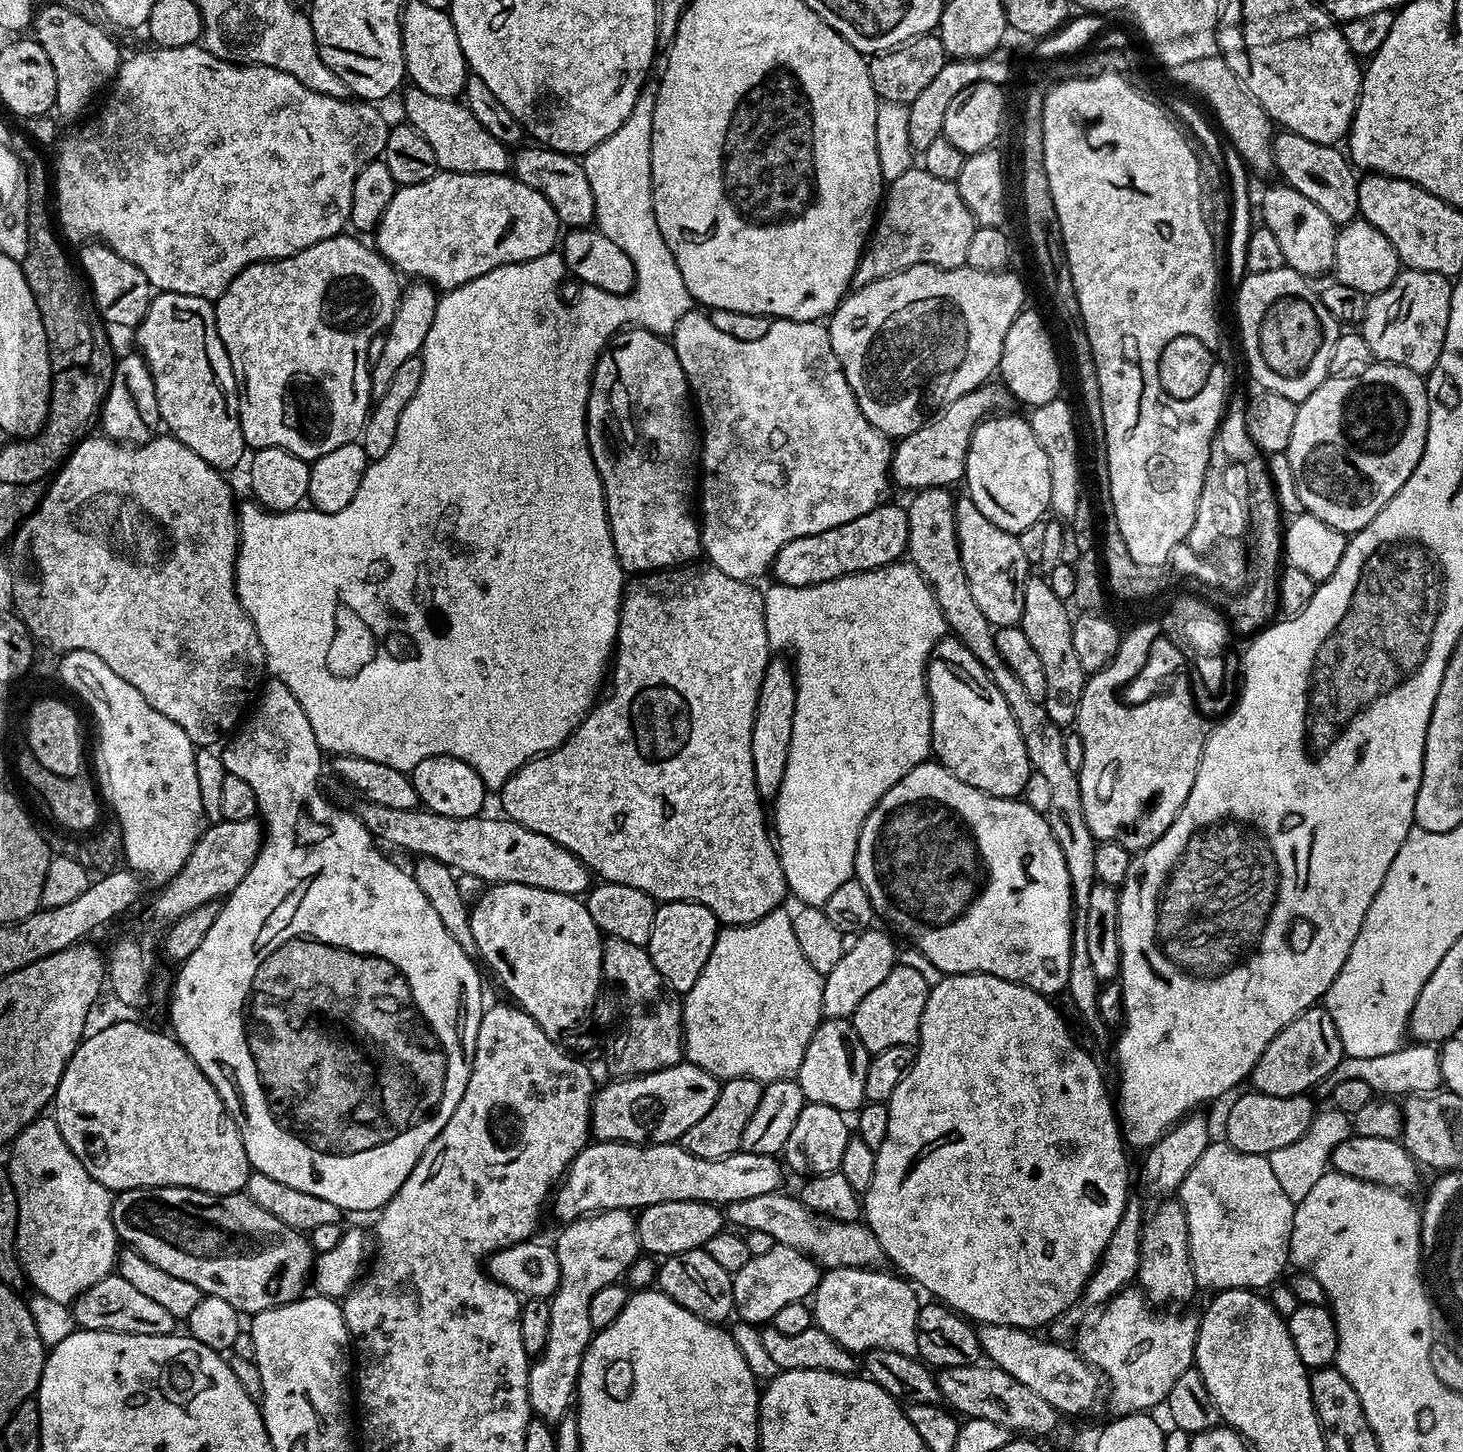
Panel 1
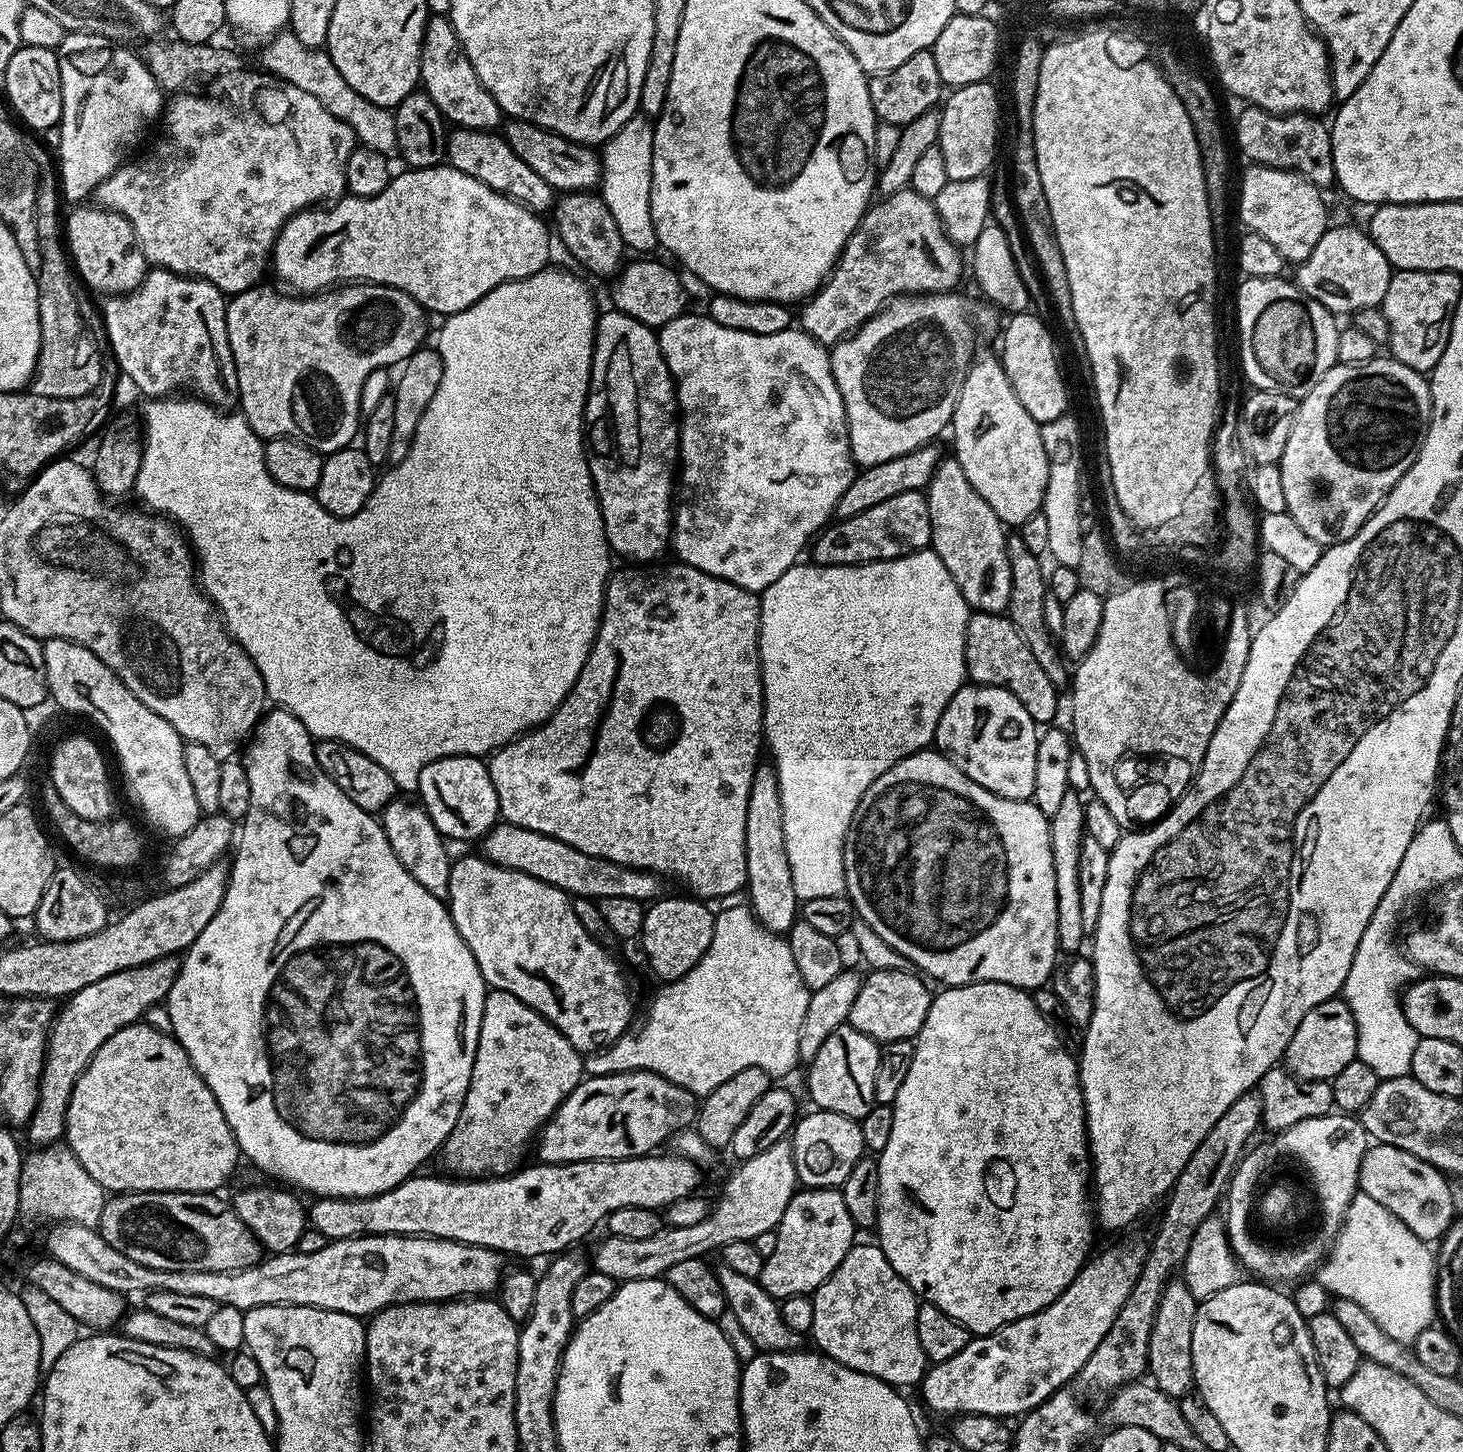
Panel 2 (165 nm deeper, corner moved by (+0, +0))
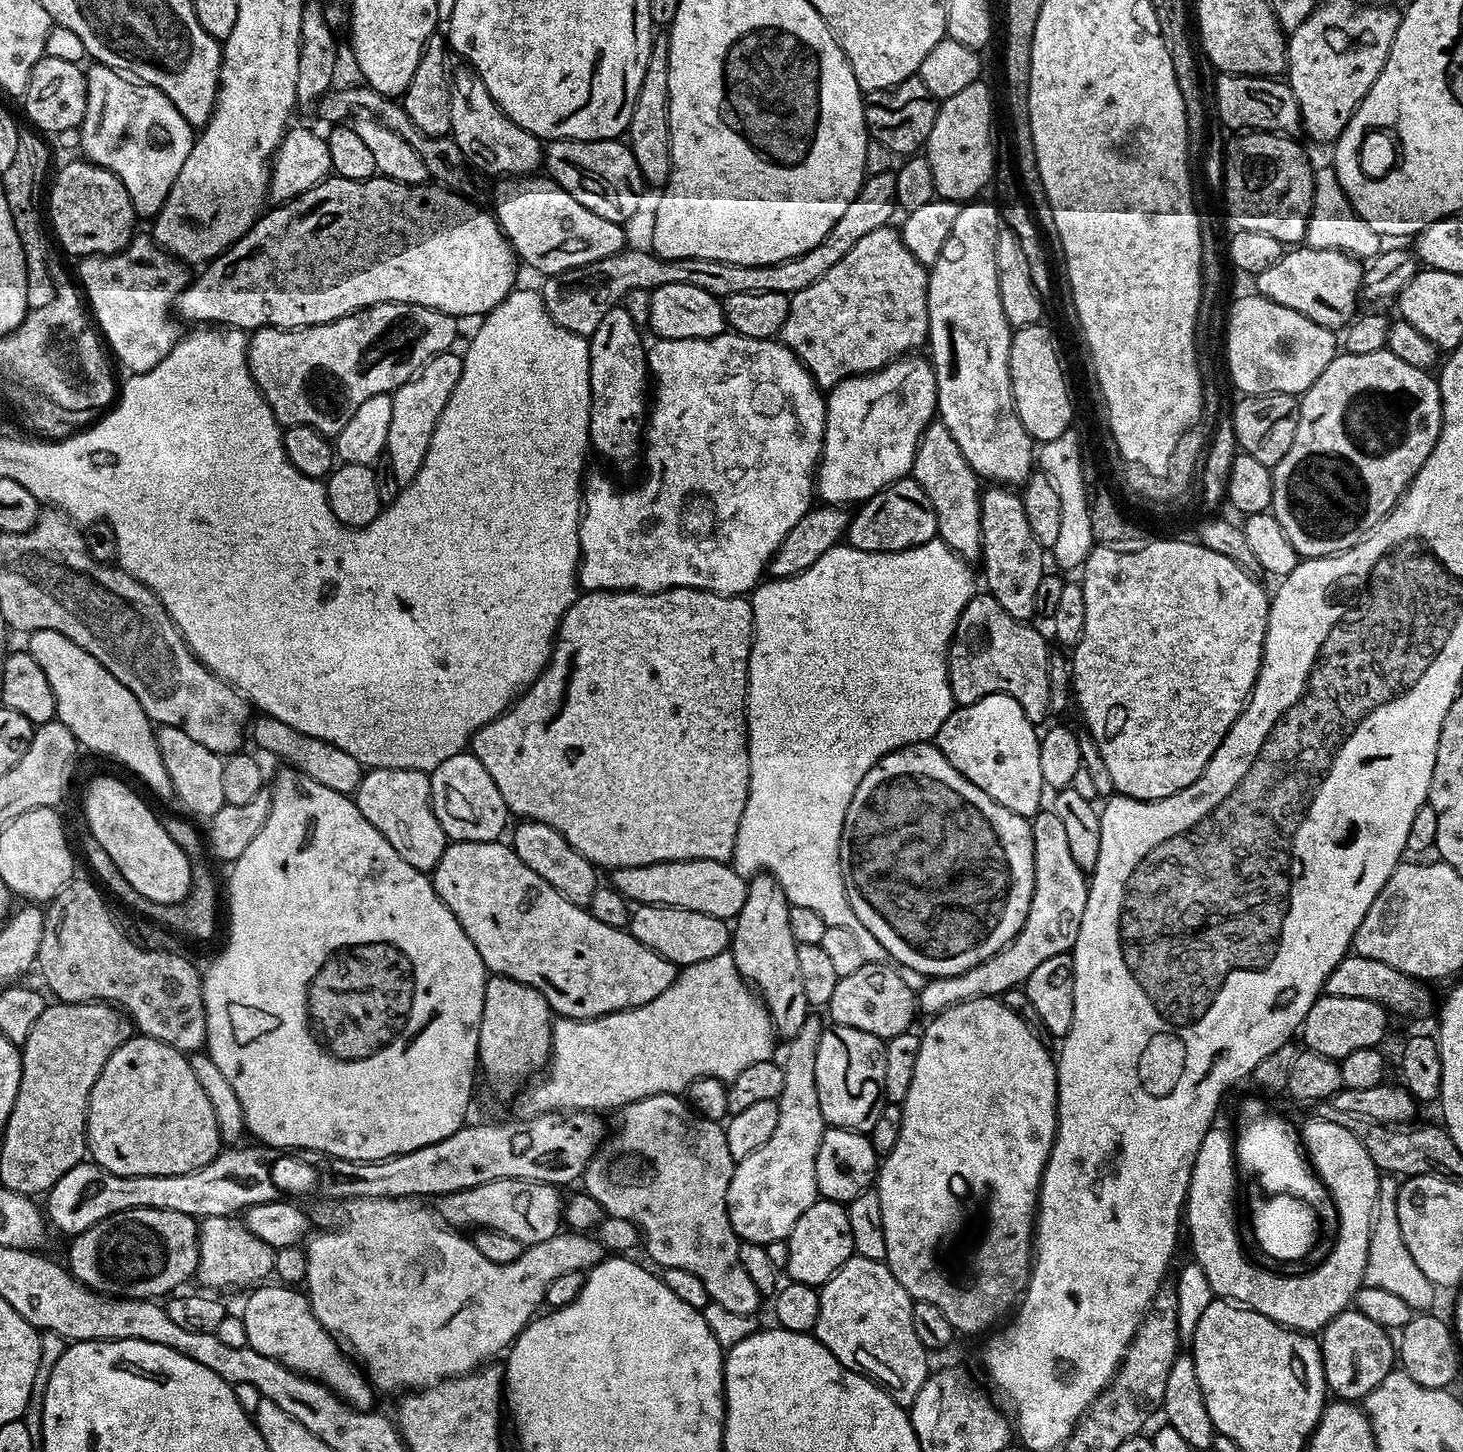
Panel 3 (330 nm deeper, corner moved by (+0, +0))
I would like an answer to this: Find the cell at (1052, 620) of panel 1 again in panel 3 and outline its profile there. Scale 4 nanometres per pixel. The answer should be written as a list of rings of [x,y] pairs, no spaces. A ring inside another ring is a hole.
[[[988,486],[980,498],[980,525],[982,526],[982,565],[987,591],[1015,620],[1031,621],[1034,616],[1032,603],[1038,582],[1046,574],[1045,549],[1040,547],[1030,522],[1026,522],[1024,498],[1019,491],[1008,486]]]

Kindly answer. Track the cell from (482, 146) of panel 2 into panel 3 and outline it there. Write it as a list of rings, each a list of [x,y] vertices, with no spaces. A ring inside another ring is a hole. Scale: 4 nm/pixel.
[[[500,178],[495,181],[496,184],[496,208],[494,207],[494,215],[496,221],[500,223],[500,229],[504,232],[506,237],[512,244],[512,248],[516,251],[517,257],[521,261],[524,260],[533,268],[536,272],[541,272],[541,277],[544,278],[560,278],[569,272],[573,272],[576,268],[585,268],[587,264],[593,264],[604,258],[610,258],[623,252],[626,247],[626,241],[624,241],[625,229],[621,225],[610,222],[606,218],[602,218],[598,214],[594,214],[590,210],[586,210],[586,206],[582,206],[582,202],[576,201],[574,198],[570,198],[570,194],[566,190],[562,190],[559,186],[553,182],[551,178],[543,178],[544,180],[532,180],[536,178]]]

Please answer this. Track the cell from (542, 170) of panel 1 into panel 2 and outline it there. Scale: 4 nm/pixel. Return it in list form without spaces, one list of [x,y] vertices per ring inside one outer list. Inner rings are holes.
[[[574,192],[564,194],[555,201],[554,213],[556,212],[556,228],[554,224],[554,232],[560,235],[560,240],[564,243],[564,248],[569,254],[588,271],[598,276],[613,277],[623,265],[624,252],[626,253],[626,242],[618,230],[618,224],[614,221],[614,216],[610,214],[609,208],[604,200],[592,192]]]

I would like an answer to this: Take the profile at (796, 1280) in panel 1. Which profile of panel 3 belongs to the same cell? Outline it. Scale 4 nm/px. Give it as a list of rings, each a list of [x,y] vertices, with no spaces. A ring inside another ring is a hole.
[[[817,1198],[810,1210],[806,1210],[806,1214],[794,1222],[794,1230],[790,1230],[787,1241],[790,1246],[787,1279],[793,1284],[823,1286],[854,1254],[847,1207],[836,1200]]]

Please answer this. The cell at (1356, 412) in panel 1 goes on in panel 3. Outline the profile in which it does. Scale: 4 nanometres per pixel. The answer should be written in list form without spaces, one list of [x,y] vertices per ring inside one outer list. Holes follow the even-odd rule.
[[[1387,350],[1374,354],[1344,352],[1336,355],[1328,363],[1326,370],[1322,370],[1320,377],[1299,397],[1300,417],[1298,430],[1294,434],[1294,442],[1290,442],[1290,450],[1286,450],[1286,458],[1282,458],[1282,462],[1278,462],[1272,469],[1272,507],[1270,509],[1276,521],[1282,526],[1286,538],[1290,538],[1297,557],[1335,556],[1338,552],[1345,552],[1347,548],[1352,548],[1358,541],[1363,540],[1365,535],[1372,531],[1372,527],[1400,501],[1400,496],[1408,489],[1408,483],[1418,474],[1430,450],[1434,450],[1440,433],[1440,419],[1442,418],[1440,385],[1433,377],[1431,380],[1428,376],[1431,375],[1425,369],[1409,366],[1406,362],[1402,362],[1402,358],[1394,358],[1394,354]]]

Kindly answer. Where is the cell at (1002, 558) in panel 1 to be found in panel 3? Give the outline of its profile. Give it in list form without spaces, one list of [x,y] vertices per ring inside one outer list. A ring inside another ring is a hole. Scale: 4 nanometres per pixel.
[[[943,422],[929,424],[922,434],[910,476],[922,486],[922,490],[934,506],[939,539],[943,540],[949,550],[957,552],[963,560],[979,561],[984,546],[980,525],[982,484],[976,471],[966,462],[962,450],[958,450],[958,442],[954,442],[954,434],[946,430]]]

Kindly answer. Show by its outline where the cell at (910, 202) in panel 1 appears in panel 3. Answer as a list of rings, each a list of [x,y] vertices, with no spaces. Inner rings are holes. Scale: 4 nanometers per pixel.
[[[885,226],[878,230],[870,230],[870,234],[860,239],[857,244],[846,253],[846,258],[838,262],[831,270],[826,270],[818,282],[806,286],[806,290],[794,292],[790,297],[790,314],[784,323],[782,342],[808,367],[808,372],[816,379],[816,384],[822,390],[830,390],[838,382],[842,382],[848,376],[865,376],[868,372],[876,372],[884,368],[892,360],[899,360],[901,356],[915,353],[925,347],[928,338],[928,273],[929,269],[910,250],[906,250],[904,239],[900,237],[895,227]]]

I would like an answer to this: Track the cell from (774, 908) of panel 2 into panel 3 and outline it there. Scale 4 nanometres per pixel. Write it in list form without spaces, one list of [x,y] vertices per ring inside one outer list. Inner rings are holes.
[[[767,874],[751,877],[746,902],[730,928],[730,951],[740,973],[768,1007],[772,1025],[780,1038],[798,1034],[802,1022],[806,1022],[810,1014],[796,945],[794,934],[790,934],[790,905],[782,886]]]

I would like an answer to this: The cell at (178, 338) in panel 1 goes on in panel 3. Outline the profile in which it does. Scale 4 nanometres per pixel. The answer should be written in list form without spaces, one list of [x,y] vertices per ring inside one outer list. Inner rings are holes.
[[[148,234],[133,235],[132,241],[112,256],[85,256],[79,264],[79,283],[82,285],[83,295],[107,347],[112,347],[113,354],[129,368],[129,373],[145,372],[158,366],[158,362],[162,362],[162,358],[166,358],[170,350],[174,350],[182,335],[182,324],[174,315],[174,305],[180,291],[188,284],[189,269],[178,262],[175,256],[168,255]]]

